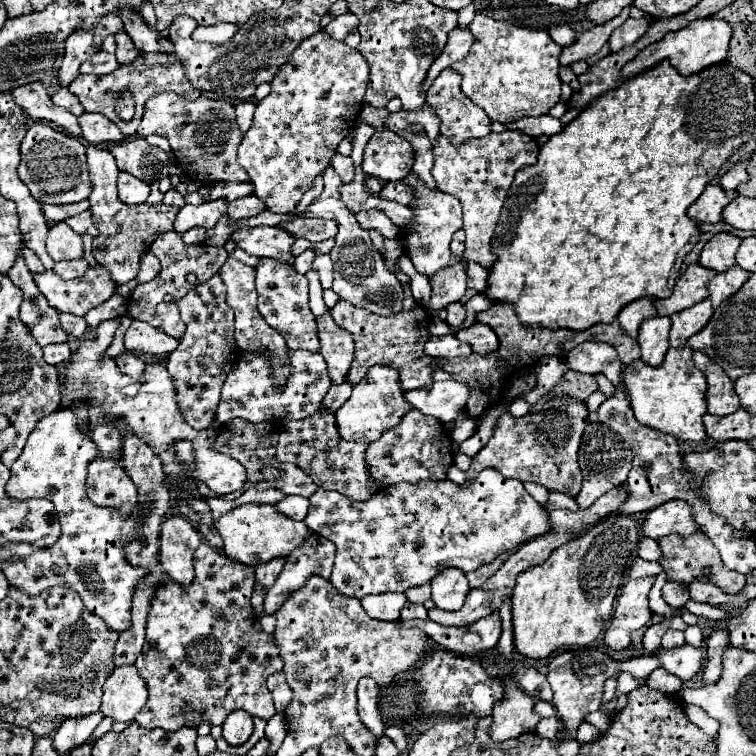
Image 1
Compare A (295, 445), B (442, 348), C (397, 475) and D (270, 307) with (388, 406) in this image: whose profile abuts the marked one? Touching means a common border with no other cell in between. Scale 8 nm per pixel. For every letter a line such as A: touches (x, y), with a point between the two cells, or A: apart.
A: touches (343, 438)
B: apart
C: touches (391, 428)
D: apart

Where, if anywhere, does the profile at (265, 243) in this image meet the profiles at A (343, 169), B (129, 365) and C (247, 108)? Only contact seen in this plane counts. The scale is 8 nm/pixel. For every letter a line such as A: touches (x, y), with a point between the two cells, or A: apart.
A: apart
B: apart
C: apart

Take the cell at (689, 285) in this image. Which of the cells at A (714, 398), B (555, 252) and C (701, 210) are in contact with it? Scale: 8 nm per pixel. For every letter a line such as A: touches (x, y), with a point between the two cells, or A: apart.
A: apart
B: touches (671, 291)
C: apart

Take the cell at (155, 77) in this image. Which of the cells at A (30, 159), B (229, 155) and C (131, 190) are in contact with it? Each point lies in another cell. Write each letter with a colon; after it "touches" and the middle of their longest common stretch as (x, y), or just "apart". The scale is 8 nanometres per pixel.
A: apart
B: touches (159, 92)
C: apart

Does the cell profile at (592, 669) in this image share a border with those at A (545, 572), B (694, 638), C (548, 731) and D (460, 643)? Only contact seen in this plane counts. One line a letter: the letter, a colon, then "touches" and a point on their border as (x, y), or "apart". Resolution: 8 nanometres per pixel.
A: touches (566, 648)
B: apart
C: touches (561, 724)
D: apart

